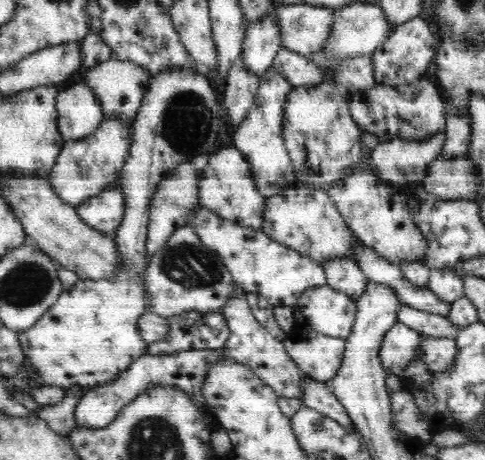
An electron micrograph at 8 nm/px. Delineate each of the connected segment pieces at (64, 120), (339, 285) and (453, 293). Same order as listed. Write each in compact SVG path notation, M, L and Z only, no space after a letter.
M85 83L60 91L55 108L58 130L65 141L89 137L105 120L103 106Z
M336 257L324 262L326 284L356 300L366 290L368 281L352 258Z
M452 266L430 268L426 288L434 292L440 300L445 300L450 304L465 296L463 280L456 274Z

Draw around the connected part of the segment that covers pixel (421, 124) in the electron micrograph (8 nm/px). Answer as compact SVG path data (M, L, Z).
M427 78L406 86L374 86L362 92L350 93L350 115L362 131L375 134L379 142L392 138L403 140L428 140L436 132L444 132L446 127L446 104L442 90Z

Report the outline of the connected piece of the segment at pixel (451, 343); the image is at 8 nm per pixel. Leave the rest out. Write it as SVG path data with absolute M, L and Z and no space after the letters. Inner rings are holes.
M424 336L415 350L413 367L425 366L433 373L446 371L454 362L457 344L453 338Z

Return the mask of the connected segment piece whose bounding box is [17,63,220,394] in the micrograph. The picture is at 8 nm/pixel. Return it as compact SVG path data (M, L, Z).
M194 63L183 67L167 68L154 76L144 94L141 111L131 129L131 142L119 175L119 189L122 190L125 213L113 239L119 256L119 269L103 279L78 279L74 286L62 291L58 300L29 329L17 331L25 356L23 371L27 380L39 386L57 386L65 390L78 388L80 393L112 384L122 372L130 368L145 354L147 342L142 339L137 327L140 316L146 309L145 270L149 263L146 250L147 228L151 200L158 191L158 184L175 166L191 161L200 154L212 154L218 128L220 128L219 104L210 82Z

